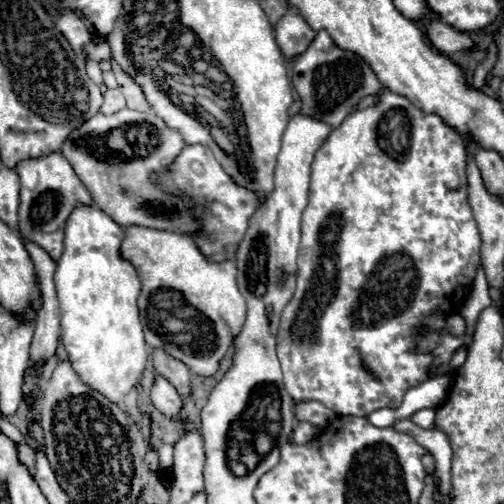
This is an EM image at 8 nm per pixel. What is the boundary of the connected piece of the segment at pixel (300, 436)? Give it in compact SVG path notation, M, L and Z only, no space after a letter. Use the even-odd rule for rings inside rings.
M298 423L298 427L294 429L294 435L292 435L292 441L296 445L304 445L308 441L312 441L316 435L316 427L312 423Z

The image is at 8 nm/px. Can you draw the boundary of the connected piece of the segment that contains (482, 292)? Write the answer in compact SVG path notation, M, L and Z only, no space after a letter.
M482 265L476 269L476 277L472 283L472 291L468 293L468 297L464 299L462 307L460 307L460 315L464 317L466 325L468 325L468 333L472 335L474 325L476 325L476 317L478 313L486 307L486 299L488 299L488 287L486 287L486 273L482 269Z

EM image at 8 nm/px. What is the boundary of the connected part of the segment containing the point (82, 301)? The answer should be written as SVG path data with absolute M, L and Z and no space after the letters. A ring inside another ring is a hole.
M76 207L66 223L64 253L58 259L58 267L54 273L62 313L62 343L68 351L72 369L84 383L88 383L114 403L122 401L130 389L138 387L140 375L148 361L148 345L144 341L144 331L136 305L136 299L140 295L140 279L136 275L136 269L120 257L122 239L122 227L114 223L104 211L100 211L98 207Z

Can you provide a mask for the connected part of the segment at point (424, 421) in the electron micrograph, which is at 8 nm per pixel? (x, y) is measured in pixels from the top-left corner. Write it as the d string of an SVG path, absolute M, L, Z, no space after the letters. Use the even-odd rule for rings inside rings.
M422 409L422 411L416 411L410 419L412 419L416 425L424 427L424 429L432 429L432 427L434 427L434 411L432 411L432 409Z

